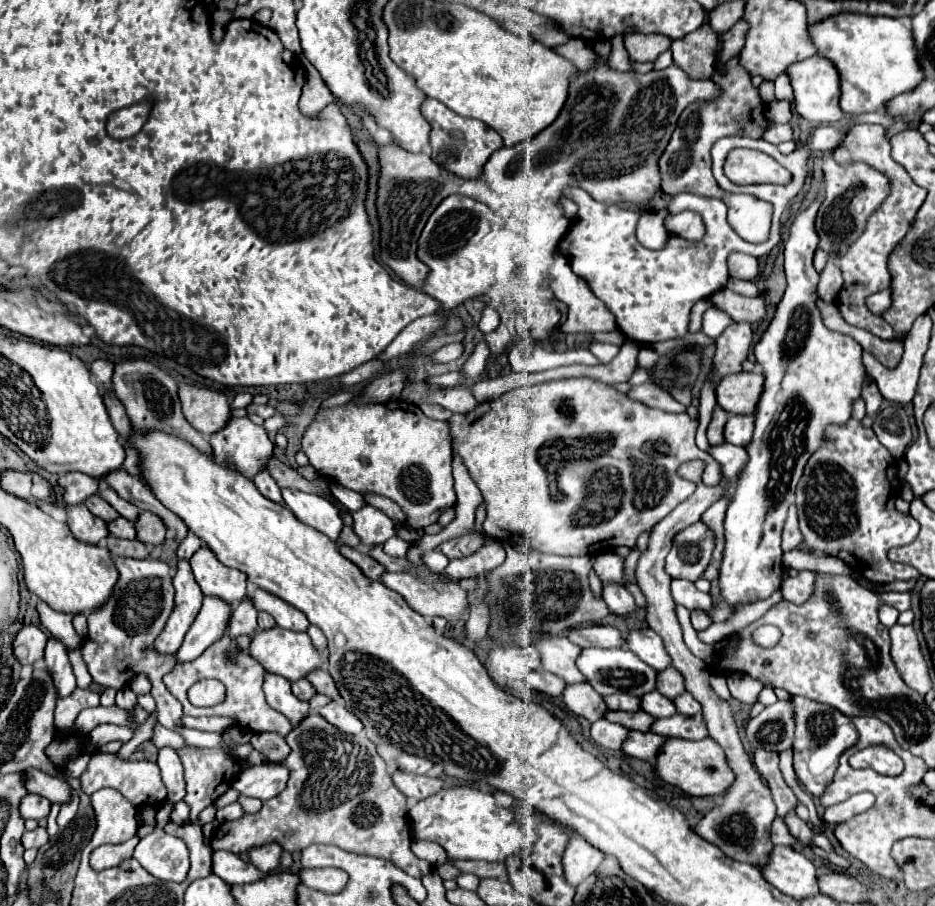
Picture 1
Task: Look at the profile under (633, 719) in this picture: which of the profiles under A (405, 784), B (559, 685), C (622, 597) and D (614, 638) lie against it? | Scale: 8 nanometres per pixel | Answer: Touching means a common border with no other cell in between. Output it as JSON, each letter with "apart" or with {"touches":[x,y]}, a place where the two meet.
{"A":"apart","B":"apart","C":"apart","D":"apart"}

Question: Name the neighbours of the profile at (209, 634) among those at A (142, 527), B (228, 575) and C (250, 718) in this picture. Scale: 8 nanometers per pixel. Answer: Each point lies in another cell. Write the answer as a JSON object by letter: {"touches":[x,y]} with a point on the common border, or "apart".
{"A":"apart","B":{"touches":[221,598]},"C":{"touches":[202,652]}}

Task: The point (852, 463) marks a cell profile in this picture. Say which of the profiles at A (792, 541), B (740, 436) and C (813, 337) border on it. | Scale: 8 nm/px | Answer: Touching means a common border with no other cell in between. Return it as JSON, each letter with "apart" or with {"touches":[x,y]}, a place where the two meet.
{"A":{"touches":[799,522]},"B":"apart","C":{"touches":[813,453]}}

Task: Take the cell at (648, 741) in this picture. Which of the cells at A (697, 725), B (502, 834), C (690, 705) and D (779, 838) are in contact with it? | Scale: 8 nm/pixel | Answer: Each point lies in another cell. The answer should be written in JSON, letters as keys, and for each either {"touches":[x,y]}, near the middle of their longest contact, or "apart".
{"A":{"touches":[658,734]},"B":"apart","C":"apart","D":"apart"}

